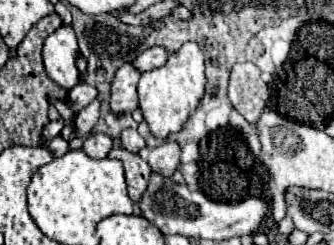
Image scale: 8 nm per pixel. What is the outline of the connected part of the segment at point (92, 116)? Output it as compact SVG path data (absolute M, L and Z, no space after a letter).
M92 100L84 110L80 110L80 114L76 116L75 130L68 141L79 136L88 136L88 132L94 128L94 124L98 120L98 110L100 110L100 102L98 100Z

